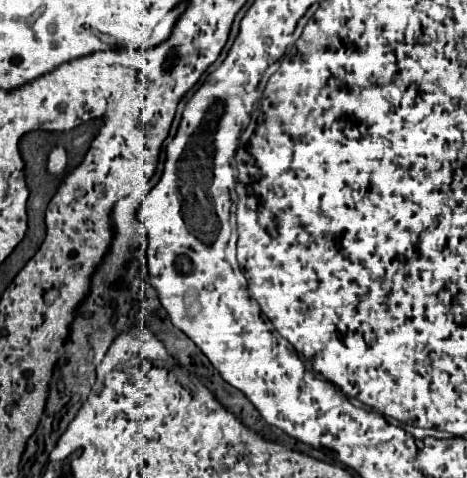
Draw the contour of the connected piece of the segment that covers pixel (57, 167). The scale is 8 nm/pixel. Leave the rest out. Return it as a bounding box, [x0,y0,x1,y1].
[47,147,67,175]

